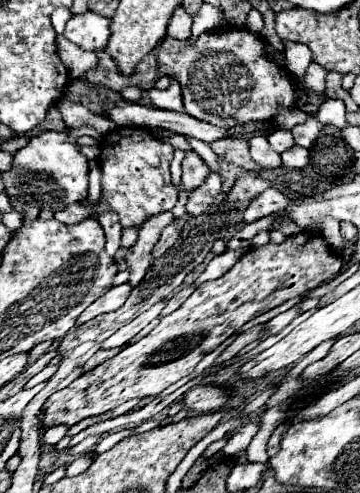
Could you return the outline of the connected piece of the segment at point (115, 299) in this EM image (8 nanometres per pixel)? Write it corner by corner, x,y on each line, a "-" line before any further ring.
121,284
121,286
115,286
115,288
107,290
103,296
99,296
99,298
79,316
77,324
85,324
85,322
89,322
91,318
95,318
95,316
99,316
99,314
117,310
117,308
127,300
129,294
131,294
131,286
129,286
129,284

